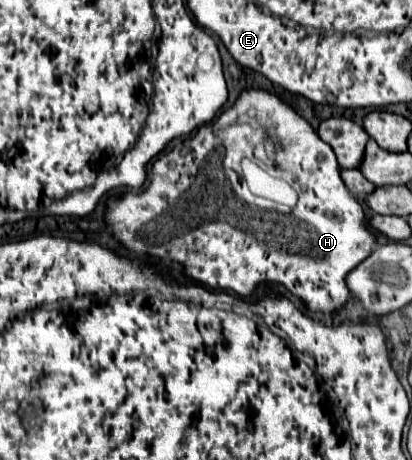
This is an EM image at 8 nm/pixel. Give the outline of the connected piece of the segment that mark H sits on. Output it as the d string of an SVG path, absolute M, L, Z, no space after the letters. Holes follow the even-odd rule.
M245 91L229 111L175 145L171 153L161 155L151 167L151 183L143 193L109 199L105 221L113 229L113 235L131 251L161 261L175 261L199 285L215 291L233 291L241 297L247 297L259 285L279 285L297 295L311 313L327 313L353 299L345 285L345 275L375 249L375 233L367 227L361 203L343 187L339 169L331 147L289 105L267 91ZM245 125L261 135L253 139L251 131L245 131ZM261 139L265 143L273 141L275 167L293 177L291 187L299 195L295 209L255 197L245 179L241 179L241 161L253 157L249 151Z

